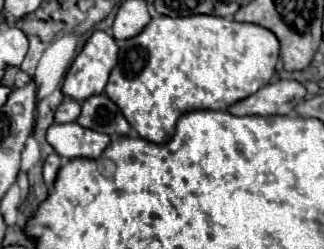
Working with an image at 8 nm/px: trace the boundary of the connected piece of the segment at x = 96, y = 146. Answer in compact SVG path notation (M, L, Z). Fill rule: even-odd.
M71 122L71 124L53 124L47 130L47 142L65 160L99 158L109 144L109 136L95 130L87 130L77 122Z

